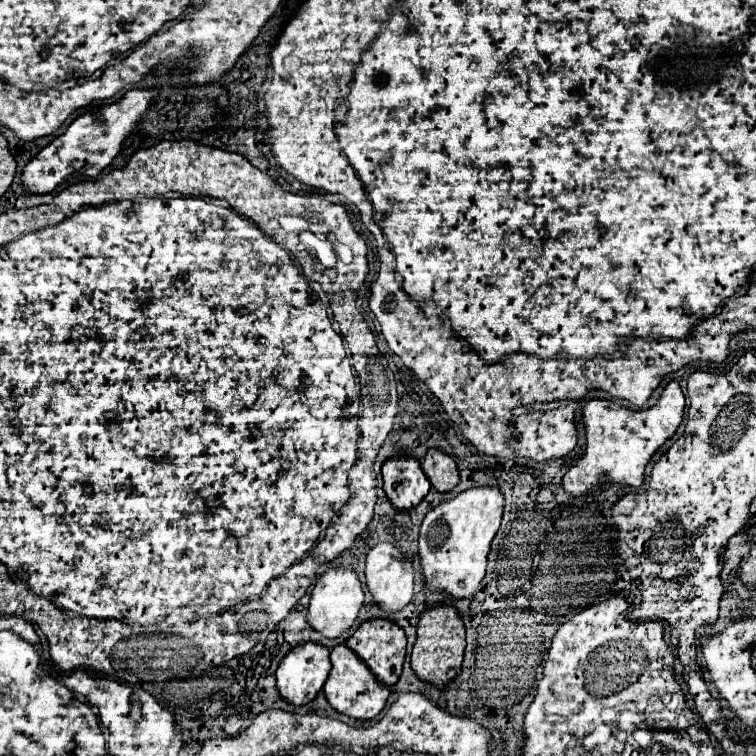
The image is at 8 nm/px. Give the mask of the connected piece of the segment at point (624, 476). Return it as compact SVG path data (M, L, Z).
M676 381L668 383L658 405L646 411L632 411L614 401L588 401L584 407L586 453L564 475L562 487L570 497L584 497L594 493L600 485L628 485L640 487L644 483L644 469L654 453L676 433L684 415L684 395Z

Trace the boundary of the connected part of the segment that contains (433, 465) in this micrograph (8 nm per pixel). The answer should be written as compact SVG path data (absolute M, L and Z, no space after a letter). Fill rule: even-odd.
M430 449L422 461L422 471L428 477L430 485L438 491L438 493L446 493L452 491L458 481L458 469L456 463L450 455L444 455L440 449Z

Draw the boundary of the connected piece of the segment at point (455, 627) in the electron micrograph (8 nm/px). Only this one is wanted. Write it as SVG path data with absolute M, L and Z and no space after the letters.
M434 607L422 613L418 621L418 637L412 649L412 669L420 681L444 687L462 667L464 657L464 623L454 607Z

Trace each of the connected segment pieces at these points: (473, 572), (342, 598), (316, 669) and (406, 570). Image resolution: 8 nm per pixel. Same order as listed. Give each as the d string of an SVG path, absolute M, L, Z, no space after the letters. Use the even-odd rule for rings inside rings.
M476 487L438 505L426 515L420 527L418 557L428 591L446 593L456 599L472 599L480 591L490 543L500 527L502 505L504 495L498 487Z
M338 567L338 569L328 569L316 583L312 597L310 597L310 605L308 605L308 615L306 621L312 629L316 629L318 633L322 633L326 639L336 639L340 637L346 629L350 629L358 617L360 607L364 605L364 591L362 585L356 577L354 571L346 569L346 567Z
M318 643L294 647L276 671L276 689L286 703L306 705L324 687L330 673L330 651Z
M378 543L366 557L366 587L374 603L386 613L404 609L414 595L412 563L404 563L402 553L390 543Z

